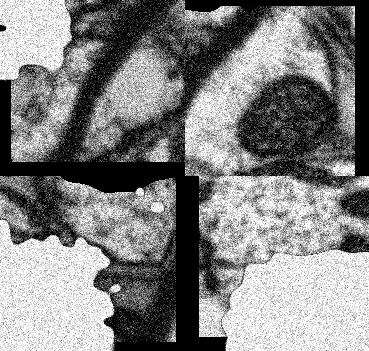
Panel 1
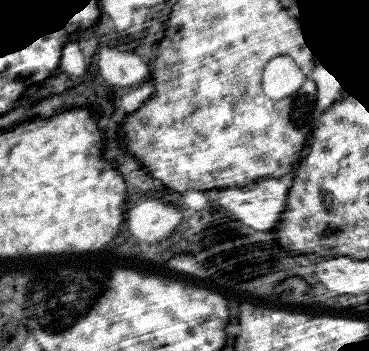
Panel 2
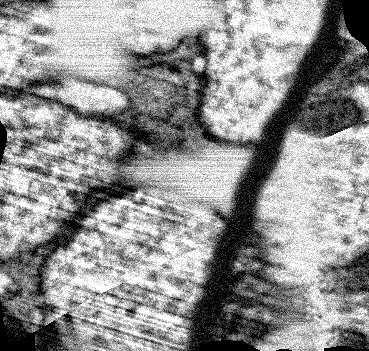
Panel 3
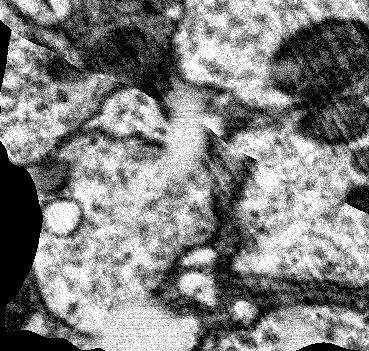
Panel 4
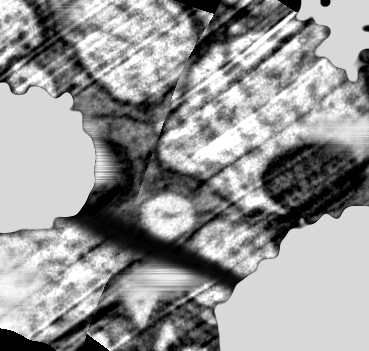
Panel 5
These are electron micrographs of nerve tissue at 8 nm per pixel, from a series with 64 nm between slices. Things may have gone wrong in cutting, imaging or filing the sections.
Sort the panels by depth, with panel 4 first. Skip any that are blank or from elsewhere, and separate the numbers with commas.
4, 2, 5, 1, 3

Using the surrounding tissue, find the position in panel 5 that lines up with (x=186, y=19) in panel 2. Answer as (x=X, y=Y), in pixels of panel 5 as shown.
(x=42, y=323)

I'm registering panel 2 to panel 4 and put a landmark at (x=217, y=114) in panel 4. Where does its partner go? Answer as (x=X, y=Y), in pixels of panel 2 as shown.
(x=144, y=240)

